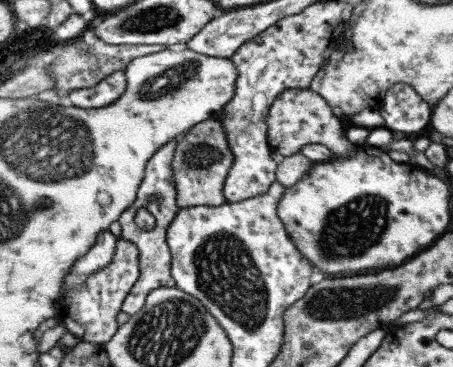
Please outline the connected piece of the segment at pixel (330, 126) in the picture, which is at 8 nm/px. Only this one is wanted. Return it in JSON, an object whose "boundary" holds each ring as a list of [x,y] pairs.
{"boundary":[[[309,88],[281,91],[270,104],[264,121],[269,148],[283,157],[295,154],[306,144],[324,144],[333,157],[351,156],[356,149],[356,146],[344,137],[345,120],[333,115],[326,100]]]}

